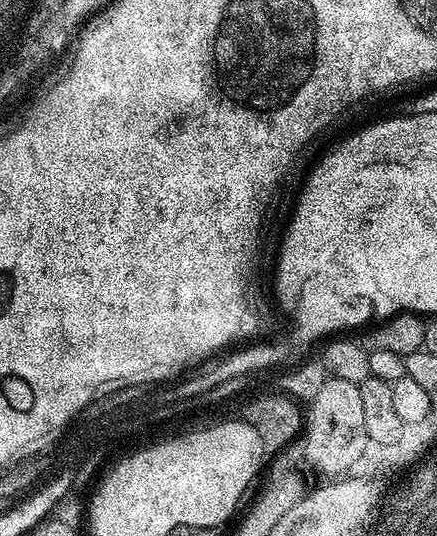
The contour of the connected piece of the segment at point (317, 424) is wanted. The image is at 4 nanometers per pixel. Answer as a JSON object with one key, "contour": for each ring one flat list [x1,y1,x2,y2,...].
{"contour":[[327,378,317,396,309,401,305,408,305,436,307,432,307,441,303,448,307,451,307,460,320,472,325,478,339,478,342,472,351,472,354,469,358,459,361,458,361,452,364,450,368,438,365,434,365,414,361,403,361,390,358,384,353,382]]}

